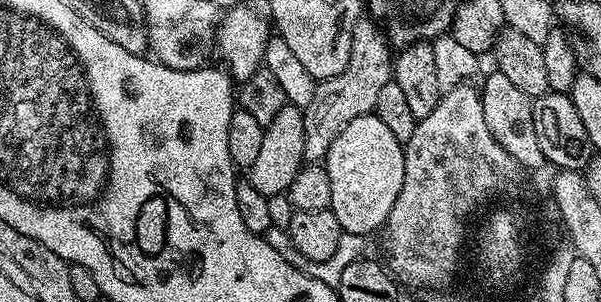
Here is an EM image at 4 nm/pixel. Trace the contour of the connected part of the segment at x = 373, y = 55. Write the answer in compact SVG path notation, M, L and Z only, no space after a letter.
M369 16L358 18L353 26L347 68L343 68L339 76L320 79L315 96L311 96L311 104L303 107L303 152L306 163L320 163L331 148L331 140L335 140L335 136L347 124L351 124L351 120L359 120L359 116L373 113L379 91L383 89L383 84L392 79L394 57L394 51L380 25Z

